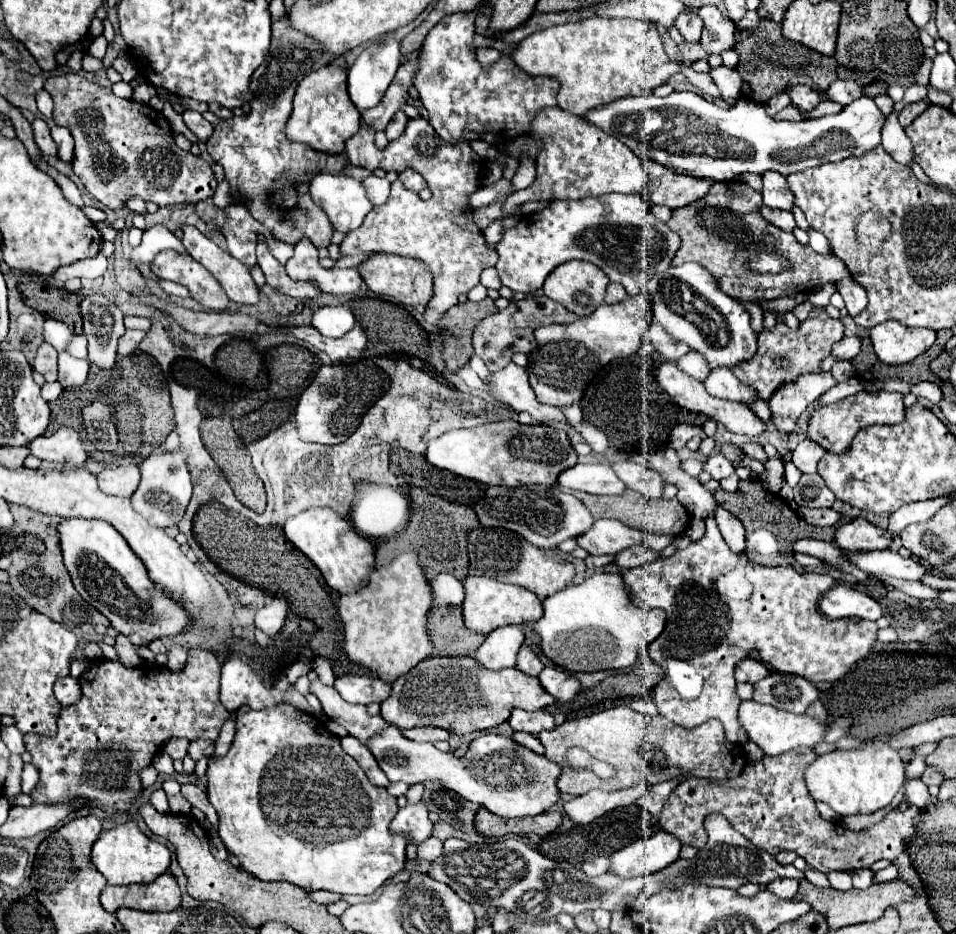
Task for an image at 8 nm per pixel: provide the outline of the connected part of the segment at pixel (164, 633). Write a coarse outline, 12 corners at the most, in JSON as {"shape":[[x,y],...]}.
{"shape":[[58,523],[76,591],[134,645],[190,625],[124,537]]}

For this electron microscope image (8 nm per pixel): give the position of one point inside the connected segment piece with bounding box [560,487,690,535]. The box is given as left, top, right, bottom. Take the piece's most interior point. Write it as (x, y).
(649, 515)

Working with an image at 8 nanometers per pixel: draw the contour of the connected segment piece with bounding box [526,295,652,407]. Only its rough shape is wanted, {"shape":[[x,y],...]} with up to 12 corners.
{"shape":[[650,297],[534,331],[536,399],[578,403],[594,375],[640,349]]}

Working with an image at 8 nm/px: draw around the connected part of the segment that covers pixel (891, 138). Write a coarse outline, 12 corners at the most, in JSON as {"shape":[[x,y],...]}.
{"shape":[[888,115],[882,129],[882,147],[902,165],[914,161],[912,141]]}

